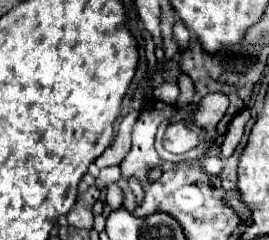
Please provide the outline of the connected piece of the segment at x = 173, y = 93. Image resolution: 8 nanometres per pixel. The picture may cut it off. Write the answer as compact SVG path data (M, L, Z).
M161 83L161 85L157 85L153 89L153 95L159 101L165 101L169 105L175 105L175 101L179 97L179 87L177 87L177 83Z

